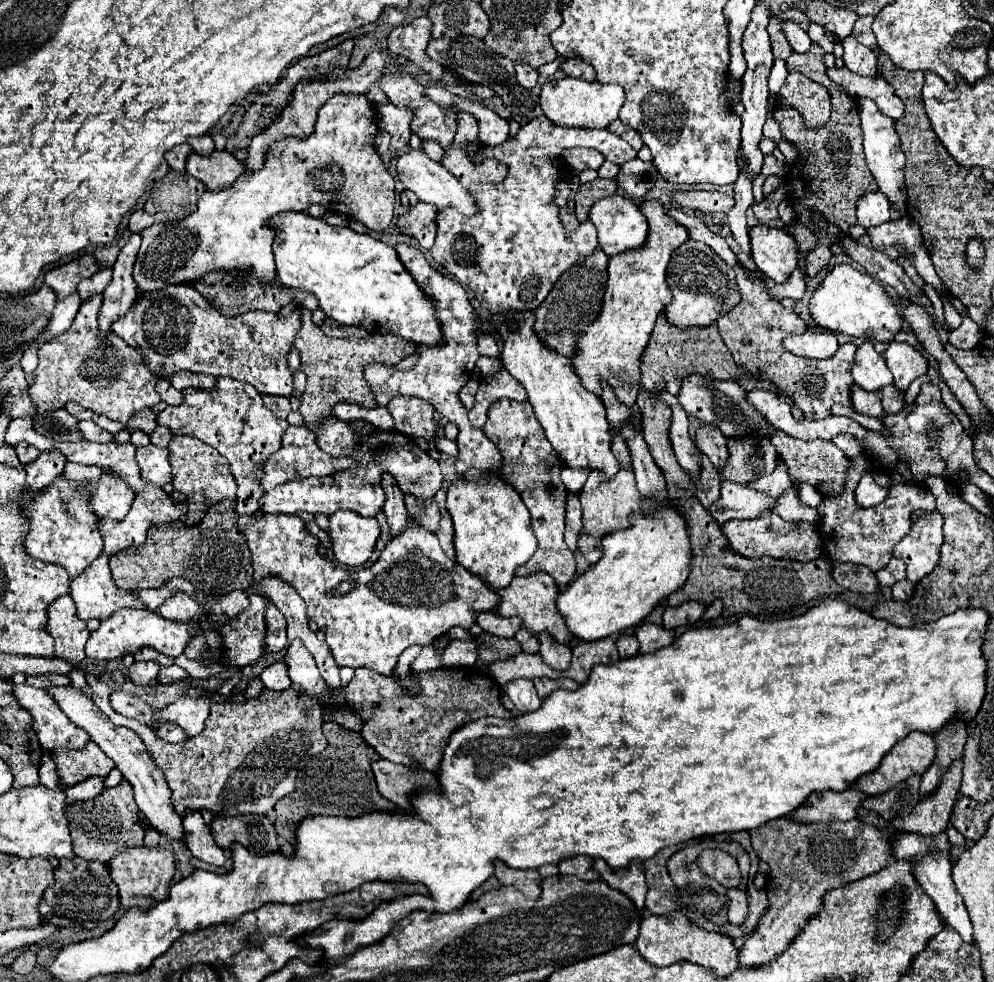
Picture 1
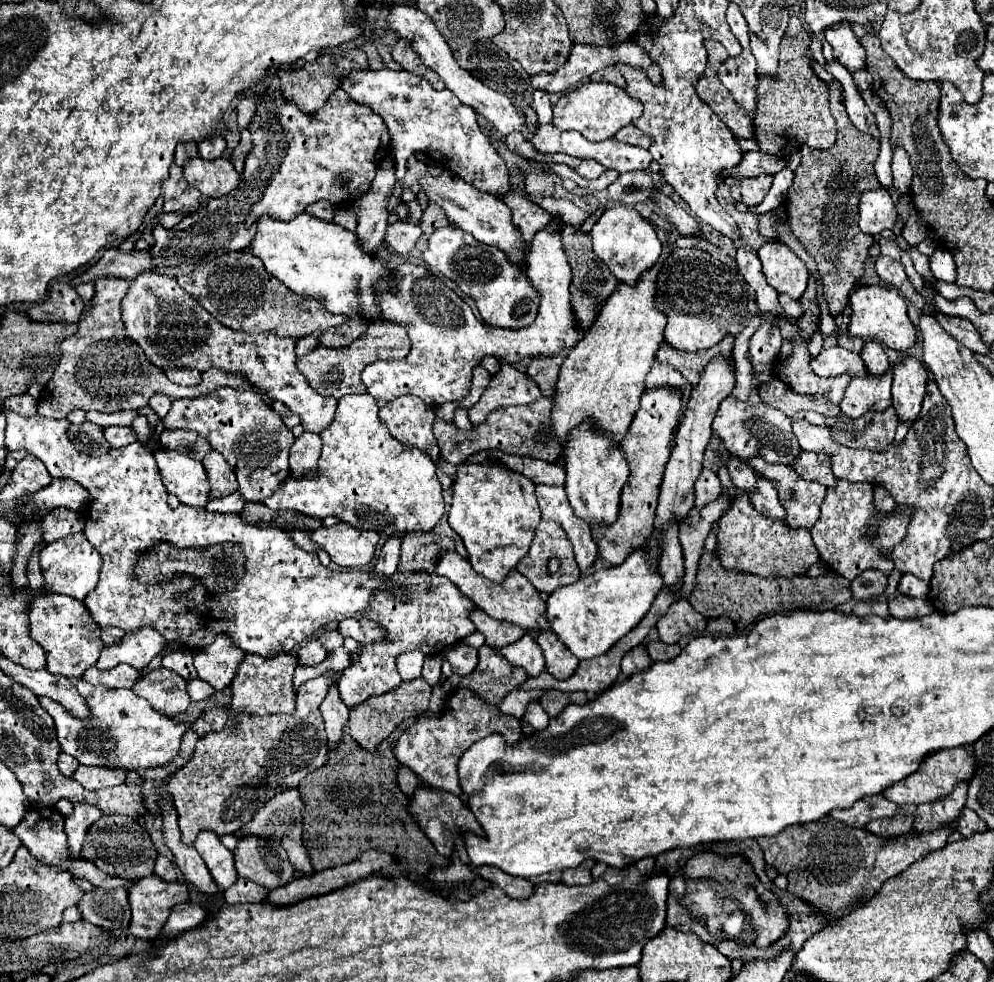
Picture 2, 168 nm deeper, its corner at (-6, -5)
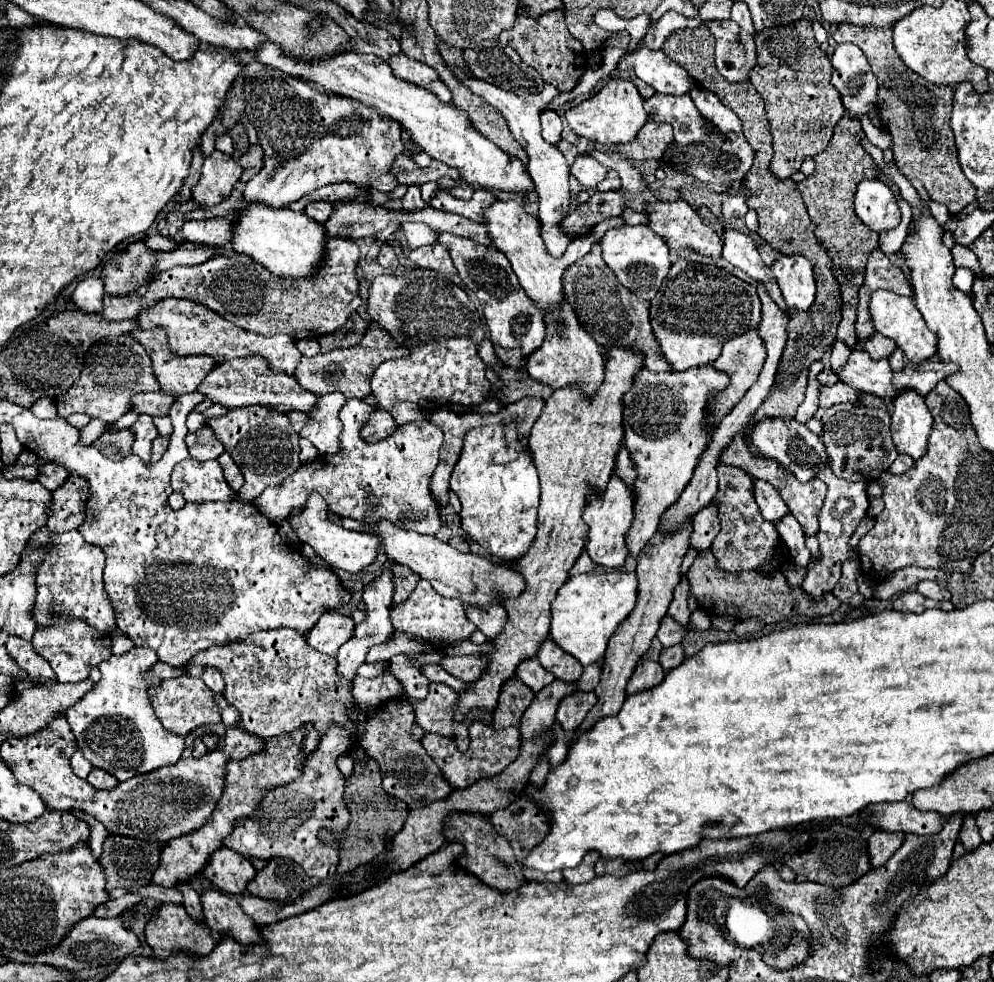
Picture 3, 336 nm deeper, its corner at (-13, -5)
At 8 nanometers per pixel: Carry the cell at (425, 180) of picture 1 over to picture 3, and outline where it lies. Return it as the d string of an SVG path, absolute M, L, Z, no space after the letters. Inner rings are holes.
M496 199L492 205L484 207L484 211L482 211L482 225L486 227L486 233L490 233L490 241L494 243L496 249L500 249L508 257L522 289L530 295L530 299L540 309L544 309L544 313L548 313L548 309L554 309L556 305L562 303L562 273L564 273L564 269L568 265L572 265L576 259L584 257L590 251L590 245L599 241L608 229L621 227L624 224L625 222L620 216L604 220L593 228L592 235L574 239L574 245L568 247L566 255L556 259L556 257L548 255L548 251L542 243L538 219L534 215L526 213L520 203L516 203L512 199L508 199L508 201Z

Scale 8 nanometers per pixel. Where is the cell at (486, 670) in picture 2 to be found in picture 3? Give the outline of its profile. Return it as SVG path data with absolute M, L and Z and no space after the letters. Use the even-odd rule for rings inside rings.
M516 675L510 677L502 685L498 705L494 707L494 727L502 729L502 727L518 725L522 713L528 709L532 699L534 699L534 691L522 681L518 681Z

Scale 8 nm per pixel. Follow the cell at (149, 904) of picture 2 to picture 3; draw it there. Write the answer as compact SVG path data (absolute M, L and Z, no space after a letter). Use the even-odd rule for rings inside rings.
M176 903L160 905L158 911L154 913L154 917L150 919L150 923L146 925L144 935L146 935L146 943L152 947L156 957L168 957L180 949L184 949L188 953L196 953L196 955L208 955L216 945L216 939L214 939L210 927L206 925L206 921L192 919L186 913L184 905L176 905Z

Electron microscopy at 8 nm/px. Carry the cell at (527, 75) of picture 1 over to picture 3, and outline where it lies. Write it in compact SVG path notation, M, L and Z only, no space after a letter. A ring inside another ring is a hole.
M544 109L540 119L542 119L542 137L548 143L558 143L562 133L562 119L558 117L558 113L554 109Z

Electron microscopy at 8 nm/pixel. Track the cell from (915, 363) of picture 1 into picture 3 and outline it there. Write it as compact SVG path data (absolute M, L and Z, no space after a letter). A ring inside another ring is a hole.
M902 393L894 401L892 439L898 453L910 455L914 461L926 451L926 439L932 429L932 415L918 393Z

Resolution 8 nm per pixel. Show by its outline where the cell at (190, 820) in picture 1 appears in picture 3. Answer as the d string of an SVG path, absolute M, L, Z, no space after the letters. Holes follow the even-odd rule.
M220 847L210 855L202 873L220 891L242 893L246 889L246 885L254 879L256 869L240 853L234 853L232 849L226 849L226 847Z

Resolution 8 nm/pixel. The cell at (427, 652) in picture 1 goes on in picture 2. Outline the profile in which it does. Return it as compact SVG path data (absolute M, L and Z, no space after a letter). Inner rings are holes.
M415 649L415 651L405 651L397 657L397 671L401 675L403 681L413 681L417 677L421 677L421 669L423 669L423 659L425 655Z

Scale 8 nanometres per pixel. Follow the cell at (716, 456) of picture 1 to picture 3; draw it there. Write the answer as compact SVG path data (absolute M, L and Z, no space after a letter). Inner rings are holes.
M754 479L754 497L756 497L760 513L762 513L762 517L766 521L778 521L782 515L788 513L788 507L780 499L778 491L770 483L766 483L766 481Z

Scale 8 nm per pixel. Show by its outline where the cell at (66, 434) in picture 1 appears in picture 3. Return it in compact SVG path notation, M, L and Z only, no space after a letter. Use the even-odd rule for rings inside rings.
M128 429L124 431L114 431L114 433L104 433L96 443L94 447L100 449L106 457L110 457L112 461L120 461L124 457L130 455L130 447L132 447L132 433Z

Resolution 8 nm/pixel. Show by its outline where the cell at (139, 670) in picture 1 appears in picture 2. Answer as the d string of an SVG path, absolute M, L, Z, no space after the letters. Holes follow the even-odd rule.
M163 667L149 671L147 677L133 687L133 693L147 699L155 711L171 719L183 717L191 703L187 681Z

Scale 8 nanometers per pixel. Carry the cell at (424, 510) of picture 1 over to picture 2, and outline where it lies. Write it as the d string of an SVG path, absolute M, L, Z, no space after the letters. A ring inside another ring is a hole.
M407 533L401 547L401 561L397 571L399 573L417 573L417 571L433 571L435 569L435 549L455 549L453 539L439 537L437 533Z

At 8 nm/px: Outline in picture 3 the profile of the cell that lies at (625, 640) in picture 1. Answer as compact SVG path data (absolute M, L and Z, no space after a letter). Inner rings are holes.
M640 659L634 673L632 673L632 677L630 677L630 681L628 681L626 693L632 695L632 693L638 693L638 691L652 689L662 679L664 679L664 669L660 667L660 663L650 661L650 659Z

